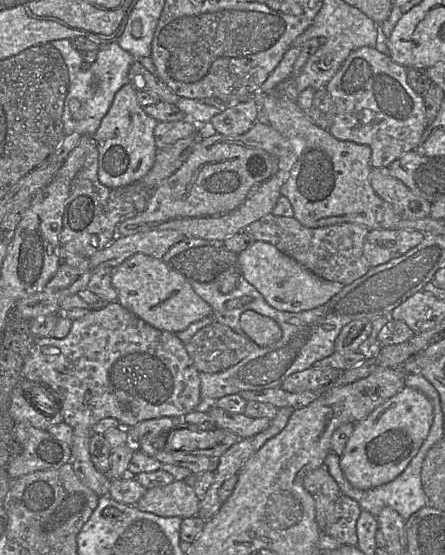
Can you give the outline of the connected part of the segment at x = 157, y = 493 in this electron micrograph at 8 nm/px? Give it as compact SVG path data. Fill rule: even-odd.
M175 480L165 486L147 489L136 506L157 516L183 519L198 515L200 501L193 487L184 480Z

